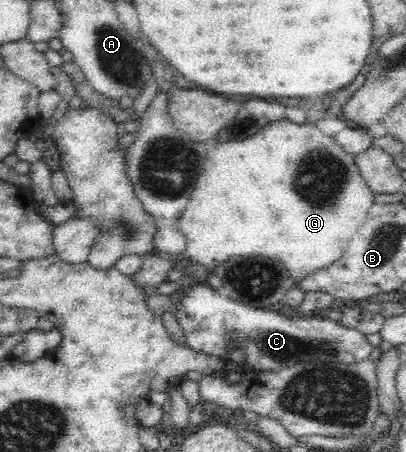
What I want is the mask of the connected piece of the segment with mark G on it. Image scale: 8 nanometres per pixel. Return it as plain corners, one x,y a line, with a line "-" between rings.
277,121
269,123
258,131
258,135
252,135
244,141
215,141
208,145
208,159
203,162
203,170
198,182
191,193
185,210
179,219
178,229
186,238
186,249
184,255
191,263
198,263
206,266
212,271
217,265
223,264
225,260
236,256
264,256
266,258
280,260
291,276
299,281
310,275
313,271
328,268
339,257
344,255
351,237
358,231
358,228
364,223
369,209
374,204
372,190
364,182
364,179
358,172
358,166
354,162
354,156
347,154
340,145
336,143
333,136
324,135
316,129
316,124
296,124
288,121

